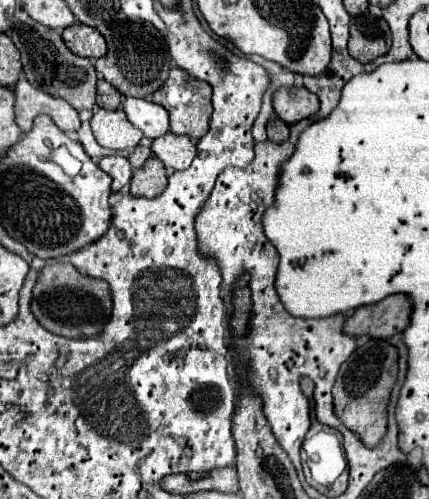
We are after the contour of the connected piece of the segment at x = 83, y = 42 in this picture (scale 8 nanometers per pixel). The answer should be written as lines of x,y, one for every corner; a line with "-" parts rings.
72,24
62,32
64,44
70,52
84,58
100,58
106,56
106,42
96,28
86,24

